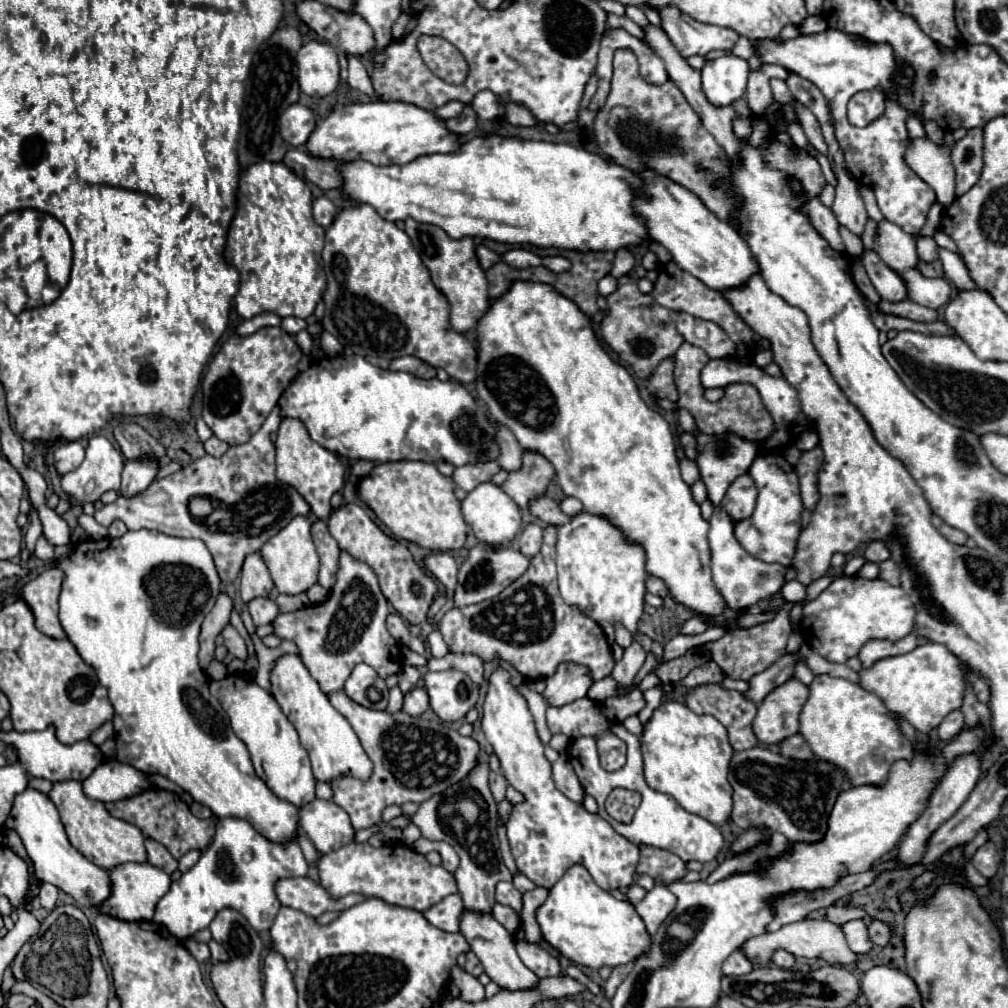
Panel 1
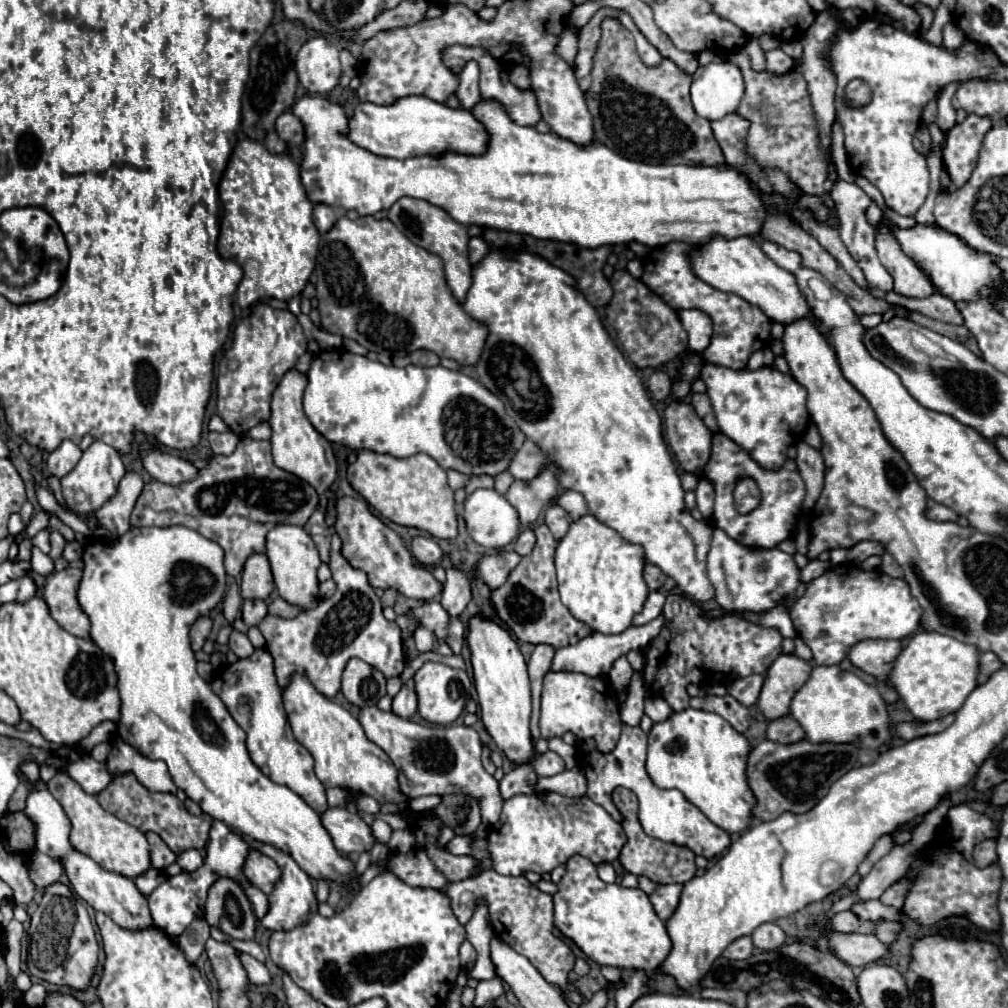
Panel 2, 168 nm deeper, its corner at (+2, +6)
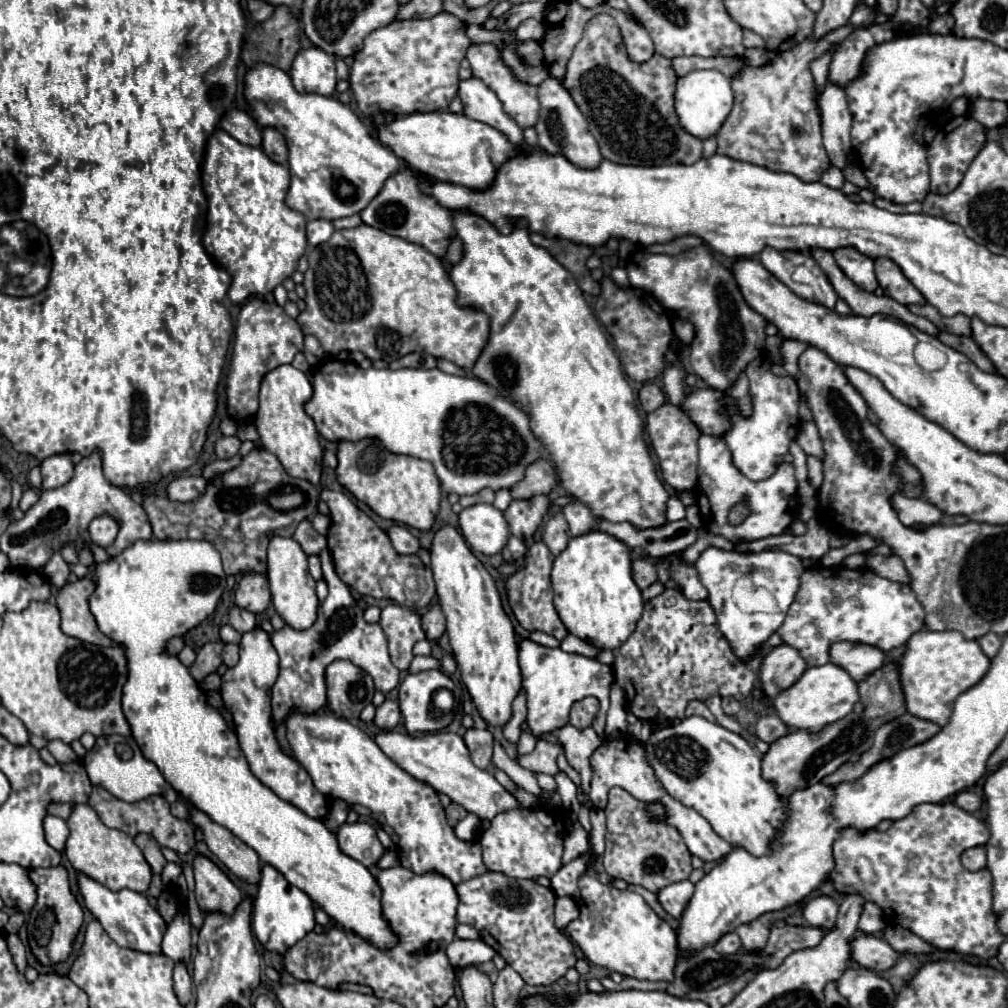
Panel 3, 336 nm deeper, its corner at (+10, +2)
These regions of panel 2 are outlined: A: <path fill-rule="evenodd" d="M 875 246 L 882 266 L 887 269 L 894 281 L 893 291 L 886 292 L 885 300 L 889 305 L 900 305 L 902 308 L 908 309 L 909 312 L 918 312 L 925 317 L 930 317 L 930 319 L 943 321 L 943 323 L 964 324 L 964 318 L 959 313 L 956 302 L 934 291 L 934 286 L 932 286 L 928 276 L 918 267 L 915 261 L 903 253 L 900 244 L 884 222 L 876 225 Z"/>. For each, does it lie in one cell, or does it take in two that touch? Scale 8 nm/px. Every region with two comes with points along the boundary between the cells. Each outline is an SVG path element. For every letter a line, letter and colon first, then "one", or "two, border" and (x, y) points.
A: two, border (893, 291), (905, 296), (920, 298), (934, 292)

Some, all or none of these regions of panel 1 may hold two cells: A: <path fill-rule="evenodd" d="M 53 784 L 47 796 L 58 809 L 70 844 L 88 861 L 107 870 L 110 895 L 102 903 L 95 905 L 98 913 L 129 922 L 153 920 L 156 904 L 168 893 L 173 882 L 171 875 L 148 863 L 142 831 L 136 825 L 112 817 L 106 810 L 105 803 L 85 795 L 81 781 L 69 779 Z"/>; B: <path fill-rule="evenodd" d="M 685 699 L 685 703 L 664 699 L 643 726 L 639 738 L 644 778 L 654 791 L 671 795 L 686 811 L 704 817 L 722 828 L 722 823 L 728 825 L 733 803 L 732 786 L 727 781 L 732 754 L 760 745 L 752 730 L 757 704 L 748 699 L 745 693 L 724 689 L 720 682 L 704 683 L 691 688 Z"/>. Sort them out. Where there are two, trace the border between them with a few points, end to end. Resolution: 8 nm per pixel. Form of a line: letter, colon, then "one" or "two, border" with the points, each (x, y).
A: two, border (146, 861), (124, 862), (107, 870)
B: two, border (684, 704), (697, 714), (711, 714), (725, 729), (728, 742), (734, 752)

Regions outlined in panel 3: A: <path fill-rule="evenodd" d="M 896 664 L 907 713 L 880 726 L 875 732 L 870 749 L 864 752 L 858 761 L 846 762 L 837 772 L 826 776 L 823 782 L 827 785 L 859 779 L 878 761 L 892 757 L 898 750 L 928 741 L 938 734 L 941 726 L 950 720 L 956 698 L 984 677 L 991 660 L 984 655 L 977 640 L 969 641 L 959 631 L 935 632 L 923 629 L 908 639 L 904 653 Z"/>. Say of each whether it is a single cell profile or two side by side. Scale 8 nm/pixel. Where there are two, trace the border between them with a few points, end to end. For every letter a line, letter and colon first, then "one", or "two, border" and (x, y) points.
A: two, border (907, 713), (909, 712), (919, 718), (936, 722), (940, 726)

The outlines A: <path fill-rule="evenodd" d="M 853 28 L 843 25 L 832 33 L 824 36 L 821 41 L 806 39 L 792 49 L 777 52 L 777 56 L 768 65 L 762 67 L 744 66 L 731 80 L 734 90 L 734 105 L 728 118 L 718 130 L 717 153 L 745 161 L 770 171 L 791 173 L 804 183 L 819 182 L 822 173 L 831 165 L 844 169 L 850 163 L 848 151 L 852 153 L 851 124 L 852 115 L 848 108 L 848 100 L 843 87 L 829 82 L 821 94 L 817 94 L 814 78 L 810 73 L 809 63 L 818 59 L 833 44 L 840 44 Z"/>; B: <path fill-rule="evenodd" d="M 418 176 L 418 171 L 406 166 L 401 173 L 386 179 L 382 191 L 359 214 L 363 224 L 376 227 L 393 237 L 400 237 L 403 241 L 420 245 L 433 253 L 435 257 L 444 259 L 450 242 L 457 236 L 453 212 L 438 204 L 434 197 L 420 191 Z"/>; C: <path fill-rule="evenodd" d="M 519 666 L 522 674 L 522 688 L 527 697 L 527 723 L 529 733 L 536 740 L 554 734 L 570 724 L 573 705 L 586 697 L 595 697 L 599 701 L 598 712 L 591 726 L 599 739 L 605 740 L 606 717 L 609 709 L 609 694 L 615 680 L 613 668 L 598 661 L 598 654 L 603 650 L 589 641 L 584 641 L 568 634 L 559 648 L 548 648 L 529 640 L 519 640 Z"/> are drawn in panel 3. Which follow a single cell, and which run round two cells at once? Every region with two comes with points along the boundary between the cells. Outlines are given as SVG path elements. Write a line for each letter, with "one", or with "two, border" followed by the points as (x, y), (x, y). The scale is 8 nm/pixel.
A: two, border (817, 94), (815, 101), (820, 115), (822, 143), (831, 164)
B: one
C: two, border (558, 648), (565, 652), (578, 653), (596, 659)

